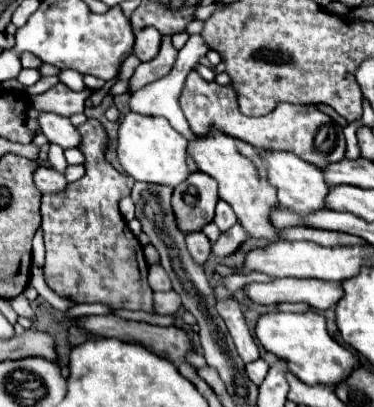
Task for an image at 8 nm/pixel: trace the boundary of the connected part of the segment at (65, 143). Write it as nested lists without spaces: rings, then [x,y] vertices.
[[[42,113],[38,121],[42,127],[42,133],[48,137],[50,143],[60,145],[62,149],[74,149],[82,143],[78,129],[70,123],[68,117],[62,117],[56,113]]]

